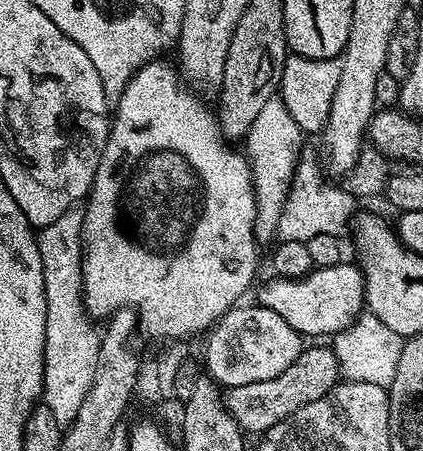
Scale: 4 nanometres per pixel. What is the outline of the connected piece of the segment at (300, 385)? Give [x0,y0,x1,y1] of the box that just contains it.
[223,344,341,435]

